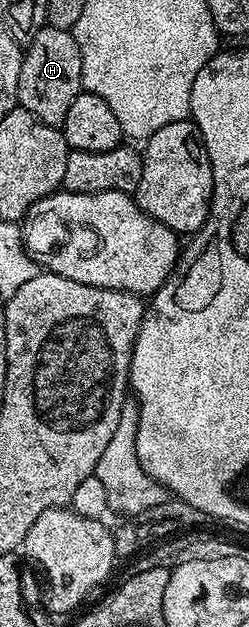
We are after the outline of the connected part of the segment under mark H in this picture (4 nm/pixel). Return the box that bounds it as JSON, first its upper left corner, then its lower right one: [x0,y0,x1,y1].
[17,26,84,125]

